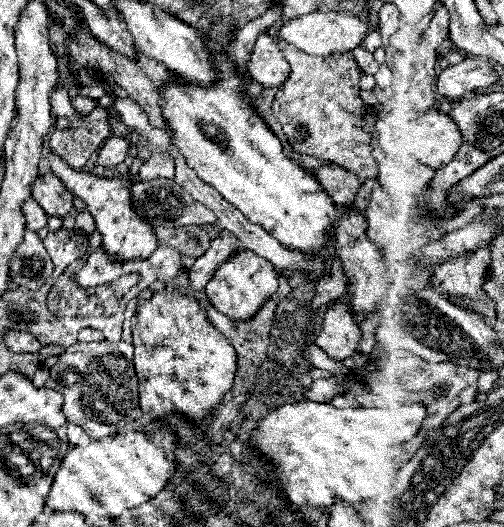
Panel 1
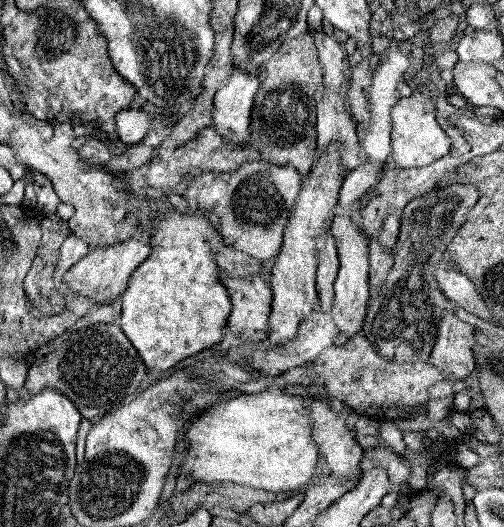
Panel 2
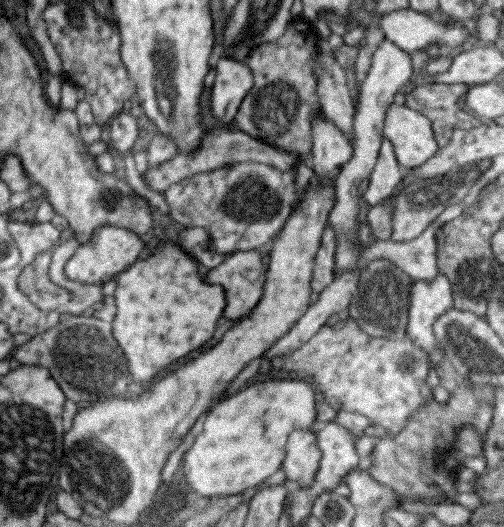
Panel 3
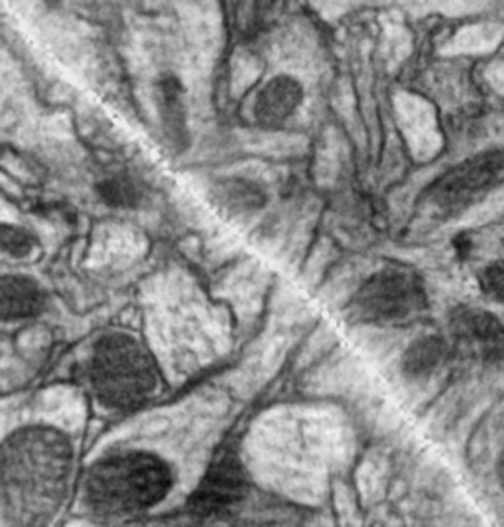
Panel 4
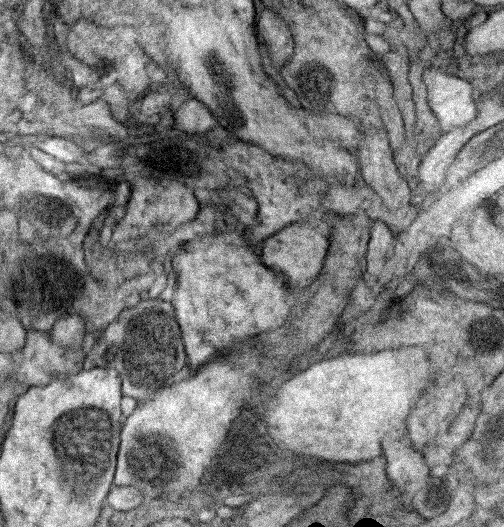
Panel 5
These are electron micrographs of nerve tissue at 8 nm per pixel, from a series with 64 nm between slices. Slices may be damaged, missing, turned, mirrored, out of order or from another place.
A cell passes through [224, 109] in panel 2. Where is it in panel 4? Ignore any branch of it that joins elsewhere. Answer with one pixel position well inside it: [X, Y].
[245, 73]

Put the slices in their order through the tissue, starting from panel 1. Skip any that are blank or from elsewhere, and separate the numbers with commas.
1, 5, 4, 3, 2

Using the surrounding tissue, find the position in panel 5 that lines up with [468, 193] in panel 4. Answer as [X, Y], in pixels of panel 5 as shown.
[492, 153]

